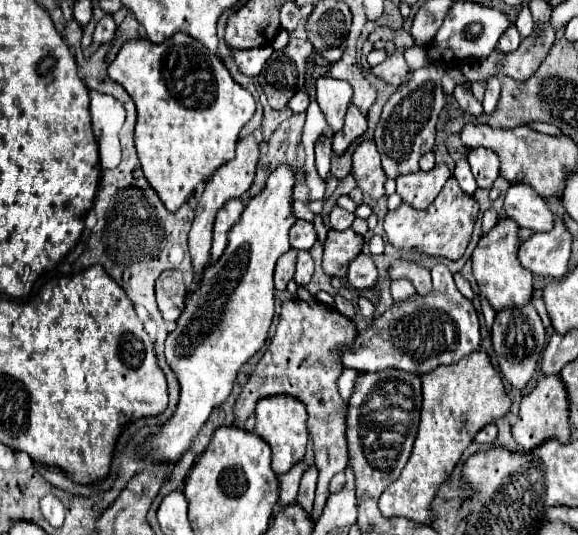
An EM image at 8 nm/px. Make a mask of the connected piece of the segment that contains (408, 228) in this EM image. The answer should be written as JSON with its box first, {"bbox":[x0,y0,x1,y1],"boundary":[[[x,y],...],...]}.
{"bbox":[385,177,479,261],"boundary":[[[451,177],[445,183],[441,195],[427,209],[421,211],[421,209],[413,209],[411,205],[401,205],[399,209],[389,211],[385,217],[385,233],[393,247],[399,249],[417,247],[427,255],[435,255],[435,257],[441,255],[455,261],[465,253],[469,245],[477,211],[479,211],[477,201],[471,195],[465,195],[457,185],[455,177]]]}

